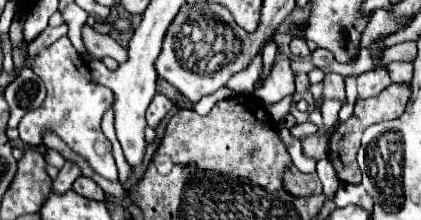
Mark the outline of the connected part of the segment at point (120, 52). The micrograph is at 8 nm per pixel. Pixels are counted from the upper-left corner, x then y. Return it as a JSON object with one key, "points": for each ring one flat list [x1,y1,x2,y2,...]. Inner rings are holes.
{"points":[[83,26,83,42,87,52,97,58,111,56,119,64,127,60,127,50,123,46,119,46,109,34,97,34,91,26]]}

